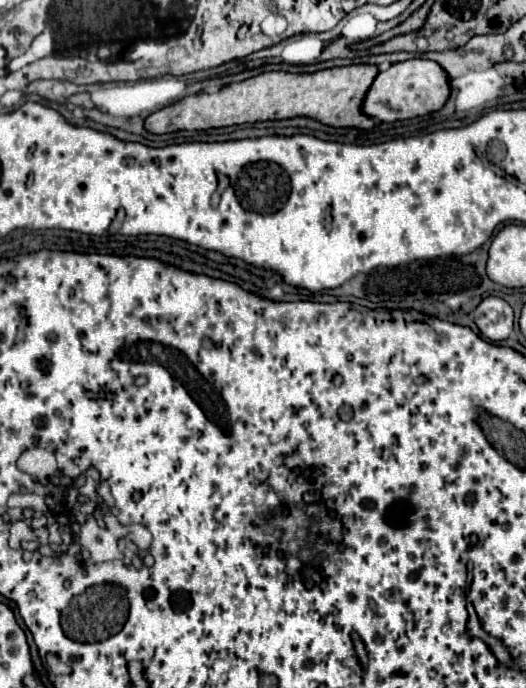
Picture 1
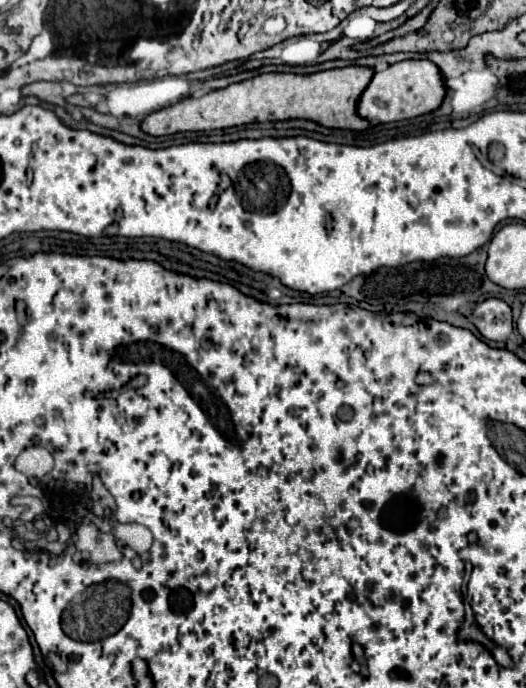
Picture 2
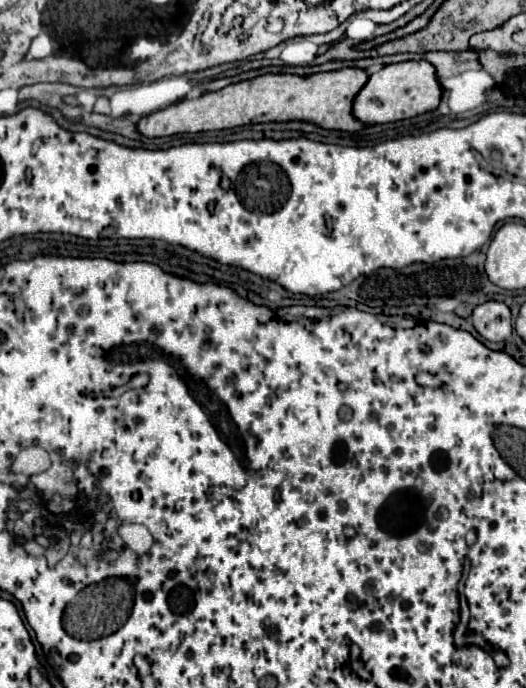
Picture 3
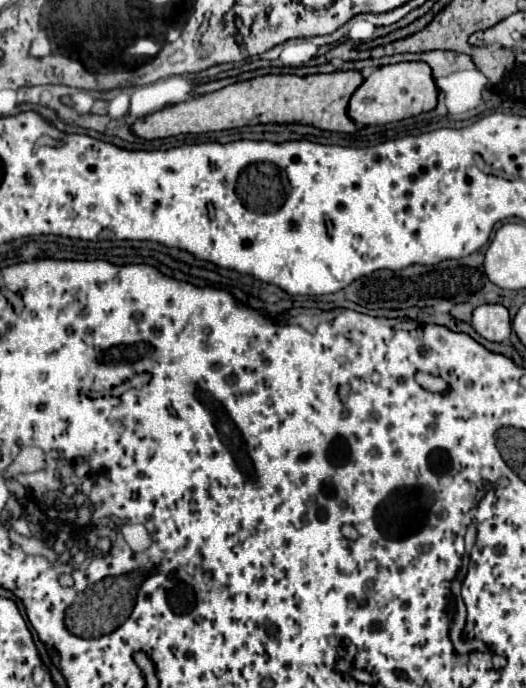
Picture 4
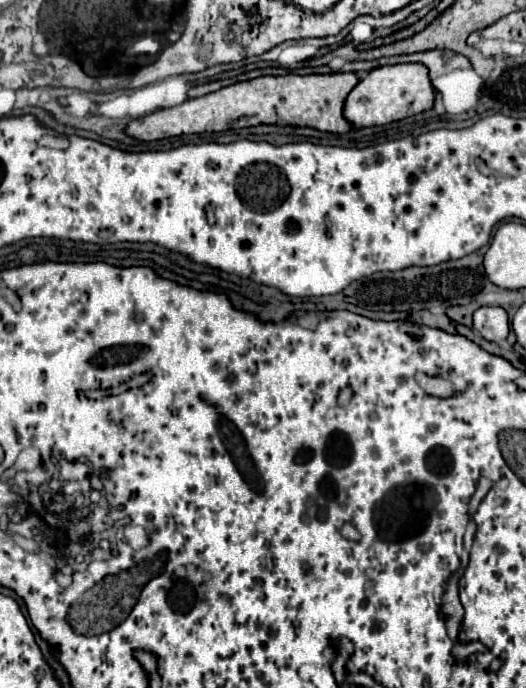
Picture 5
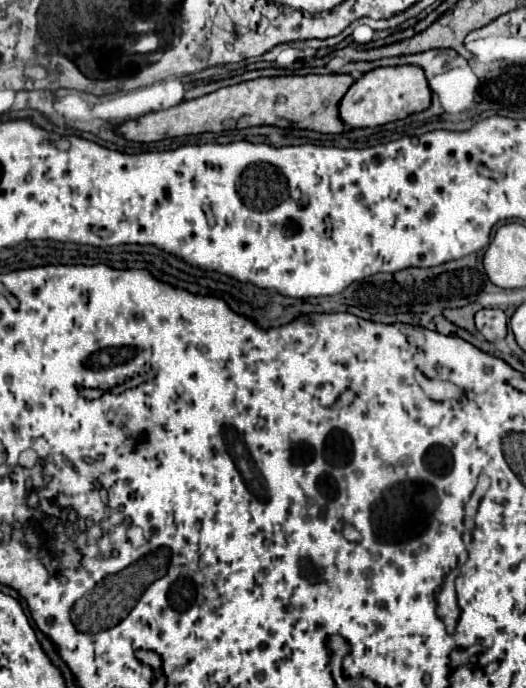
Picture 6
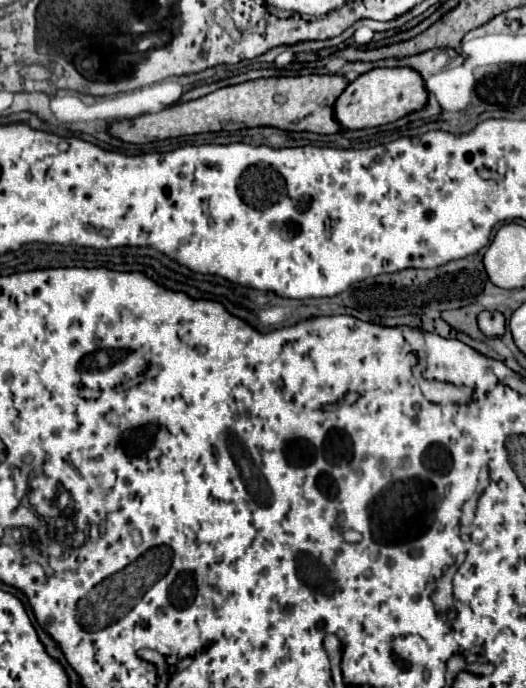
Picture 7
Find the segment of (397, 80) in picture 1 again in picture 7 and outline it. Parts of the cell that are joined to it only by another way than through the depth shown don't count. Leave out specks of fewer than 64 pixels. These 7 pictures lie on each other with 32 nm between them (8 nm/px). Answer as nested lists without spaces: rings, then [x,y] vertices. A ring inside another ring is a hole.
[[[374,68],[370,72],[360,74],[344,88],[342,96],[338,96],[338,100],[334,102],[334,118],[338,120],[338,124],[342,124],[344,130],[374,128],[424,108],[426,100],[428,92],[418,72],[410,68]]]

